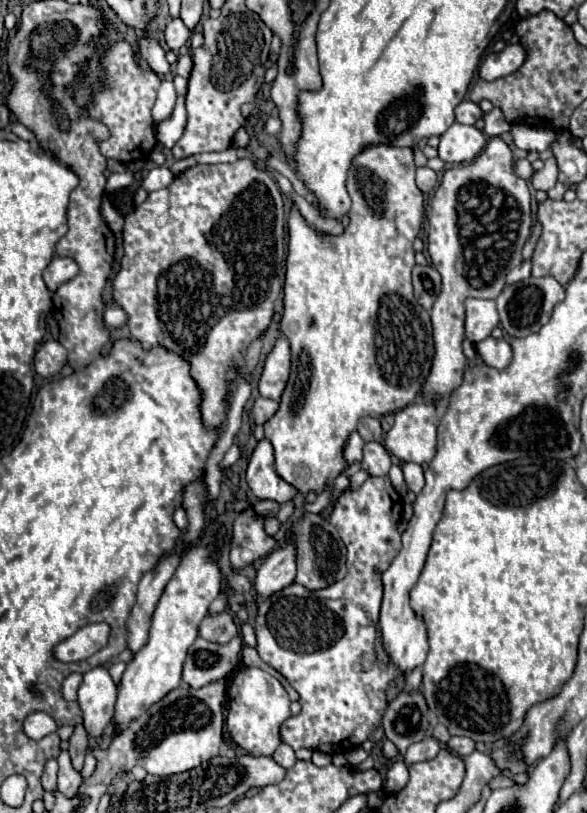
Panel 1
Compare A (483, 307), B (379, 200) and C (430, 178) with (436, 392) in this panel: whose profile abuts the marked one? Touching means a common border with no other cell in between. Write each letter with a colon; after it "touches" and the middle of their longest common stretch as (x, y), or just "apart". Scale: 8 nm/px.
A: touches (465, 309)
B: touches (434, 352)
C: touches (437, 184)

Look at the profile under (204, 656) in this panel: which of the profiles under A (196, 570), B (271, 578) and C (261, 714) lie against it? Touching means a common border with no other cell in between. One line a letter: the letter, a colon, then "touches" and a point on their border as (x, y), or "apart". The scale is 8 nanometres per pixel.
A: touches (185, 658)
B: apart
C: touches (233, 670)

